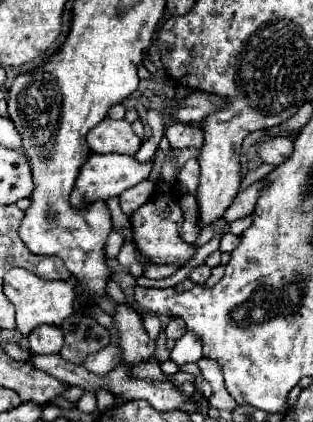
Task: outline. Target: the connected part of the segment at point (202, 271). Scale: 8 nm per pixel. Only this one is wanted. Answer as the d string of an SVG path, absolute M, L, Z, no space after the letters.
M199 265L199 267L195 267L195 269L191 271L189 279L191 279L195 285L203 285L209 275L211 275L211 269L209 269L207 265Z

